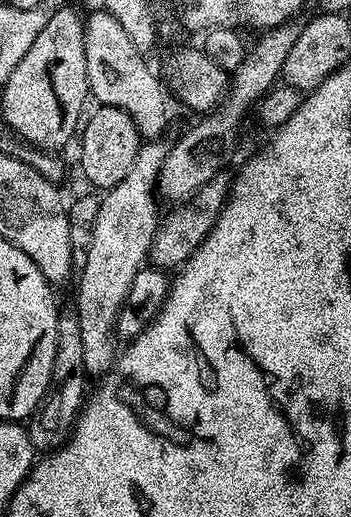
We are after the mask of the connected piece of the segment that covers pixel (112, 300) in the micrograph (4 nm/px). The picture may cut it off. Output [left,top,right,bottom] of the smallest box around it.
[75,141,169,377]

